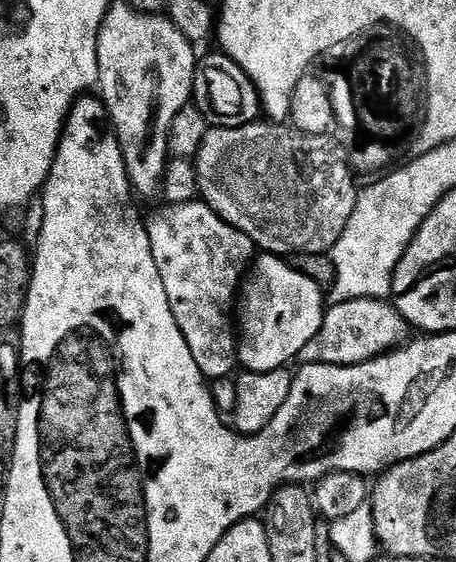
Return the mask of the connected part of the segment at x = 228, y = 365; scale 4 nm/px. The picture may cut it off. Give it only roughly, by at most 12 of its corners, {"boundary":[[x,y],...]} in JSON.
{"boundary":[[203,201],[146,223],[205,380],[238,363],[234,300],[254,258]]}

